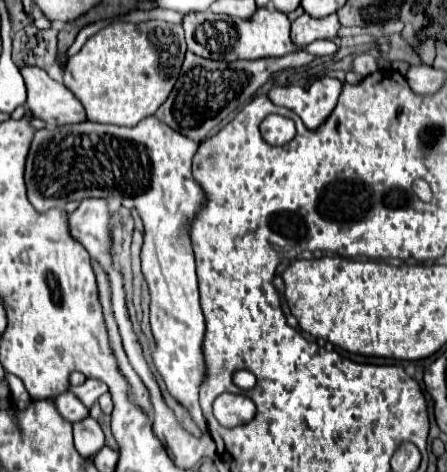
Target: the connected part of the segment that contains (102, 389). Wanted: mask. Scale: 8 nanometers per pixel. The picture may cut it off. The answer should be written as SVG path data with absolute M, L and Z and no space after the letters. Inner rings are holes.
M87 380L81 386L71 386L69 392L75 394L87 408L91 408L93 402L97 402L97 398L107 392L107 384L99 382L99 380Z

